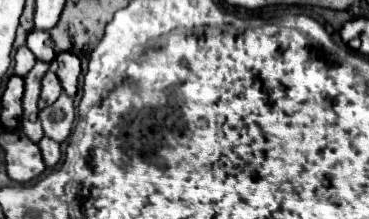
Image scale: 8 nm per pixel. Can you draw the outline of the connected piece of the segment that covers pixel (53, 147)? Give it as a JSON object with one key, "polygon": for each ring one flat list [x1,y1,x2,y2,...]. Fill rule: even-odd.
{"polygon":[[44,136,44,138,38,142,38,146,40,146,40,150,42,150,42,158,44,158,46,166,52,168,52,166,60,160,60,144,54,142,52,138,46,138,46,136]]}

